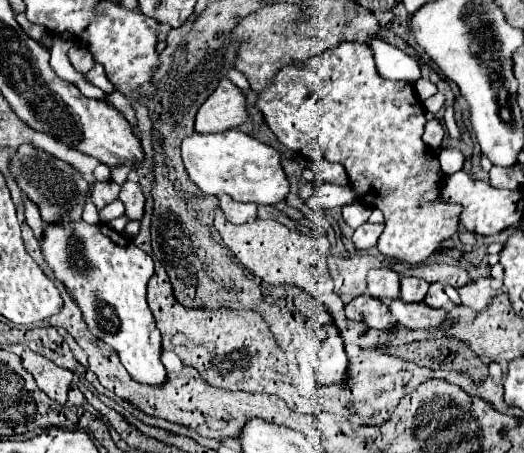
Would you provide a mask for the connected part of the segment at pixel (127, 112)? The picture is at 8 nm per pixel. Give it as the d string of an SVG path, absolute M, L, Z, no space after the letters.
M112 91L112 93L106 93L106 99L116 107L116 109L120 109L122 111L122 115L132 123L134 121L134 109L132 109L132 105L130 105L130 101L126 99L126 95L124 93L120 93L120 91Z

